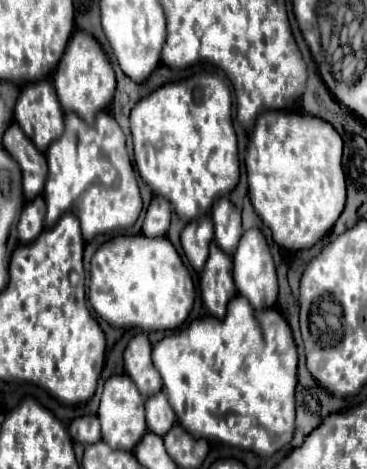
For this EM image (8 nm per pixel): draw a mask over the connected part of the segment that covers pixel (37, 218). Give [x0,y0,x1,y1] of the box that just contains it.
[17,196,45,244]

